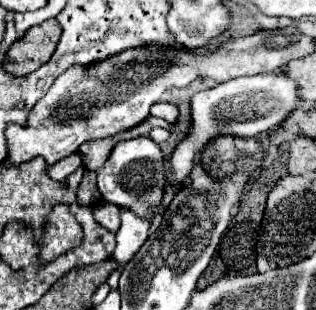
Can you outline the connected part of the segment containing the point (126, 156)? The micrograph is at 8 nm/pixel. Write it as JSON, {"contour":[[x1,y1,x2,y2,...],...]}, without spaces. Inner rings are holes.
{"contour":[[139,136,133,140,119,142,113,148,105,166,97,174,97,186,105,200,123,208,131,208,131,212,143,218,147,216,155,218,165,210,163,198,165,198,167,176,169,176,167,158,159,148,159,144,155,144,149,136]]}

